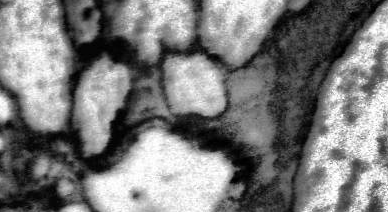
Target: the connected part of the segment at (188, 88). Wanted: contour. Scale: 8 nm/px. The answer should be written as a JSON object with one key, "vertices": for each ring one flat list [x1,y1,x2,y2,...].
{"vertices":[[193,48,189,52,165,52,159,64,161,84,165,90,167,104,173,114,187,116,195,114,201,118,217,118,227,108,227,88,225,78,229,68,225,62,209,56,201,48]]}

